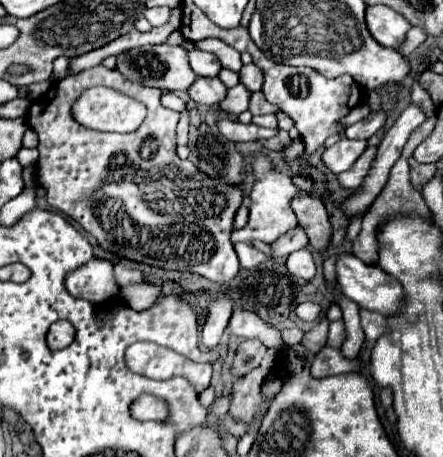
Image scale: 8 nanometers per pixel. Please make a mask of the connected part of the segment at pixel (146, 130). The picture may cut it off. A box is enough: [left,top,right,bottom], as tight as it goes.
[26,67,242,283]

